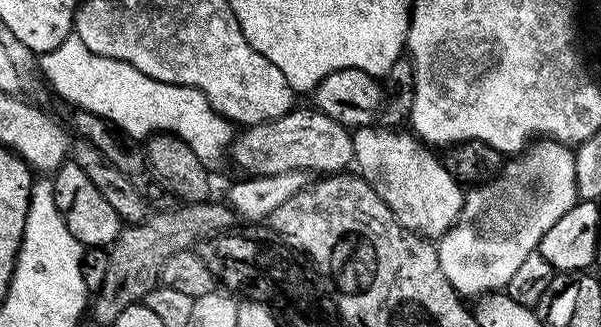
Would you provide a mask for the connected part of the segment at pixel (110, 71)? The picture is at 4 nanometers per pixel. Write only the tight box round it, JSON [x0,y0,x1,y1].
[39,37,235,161]

